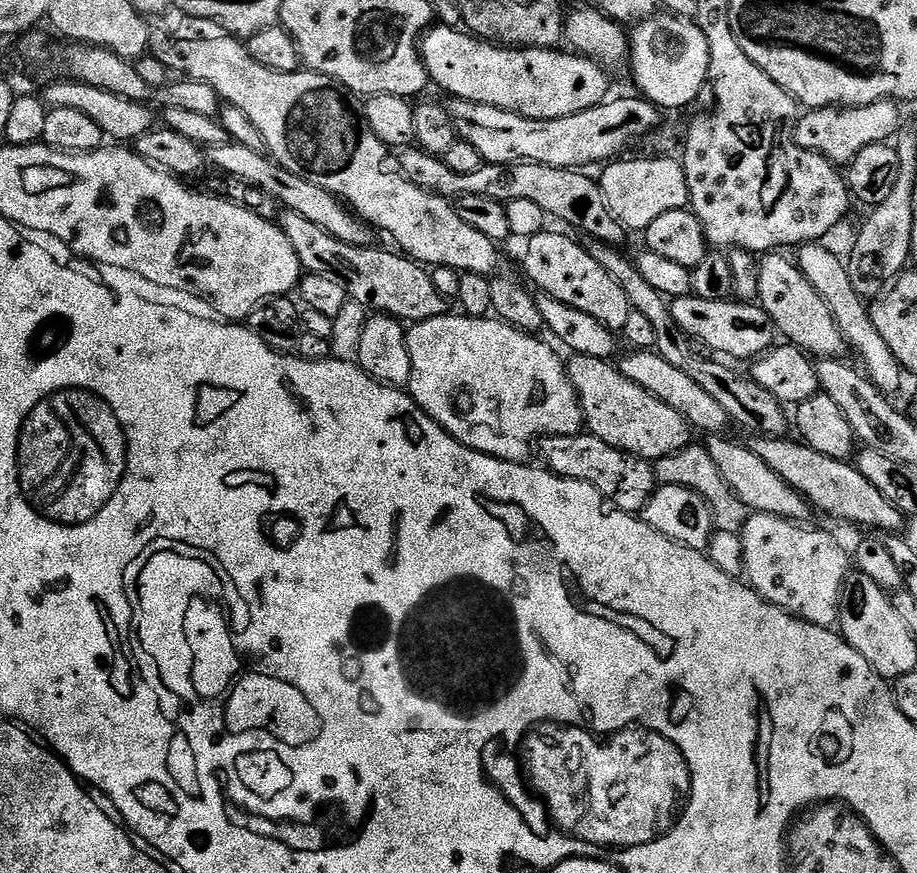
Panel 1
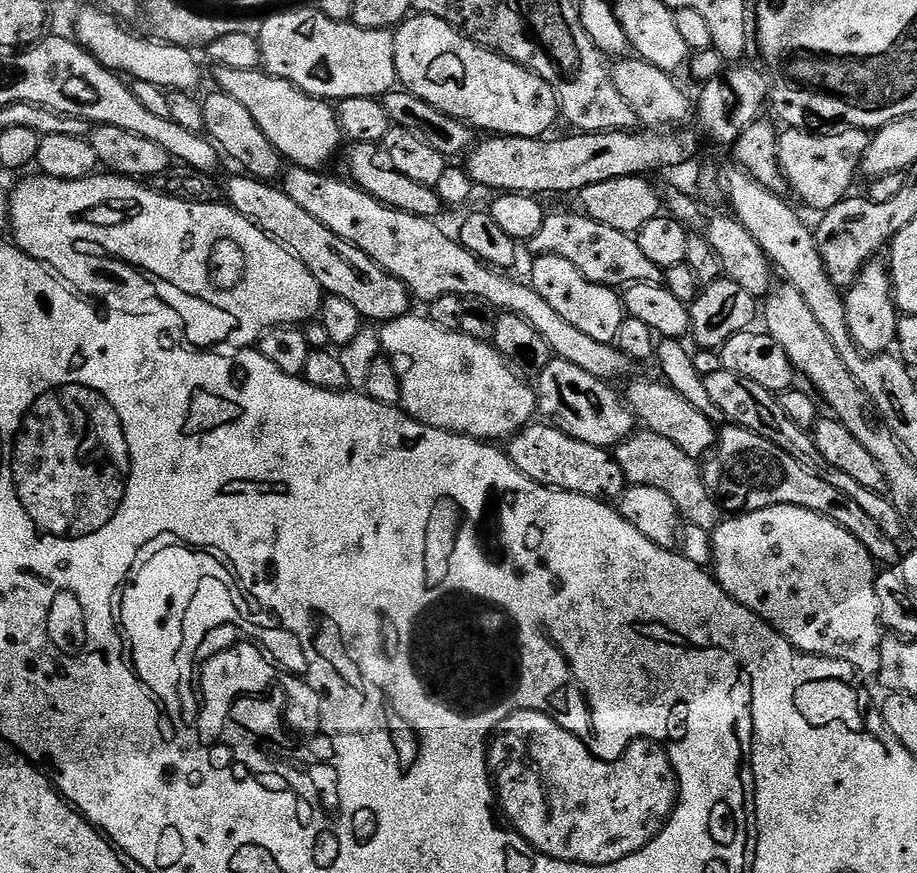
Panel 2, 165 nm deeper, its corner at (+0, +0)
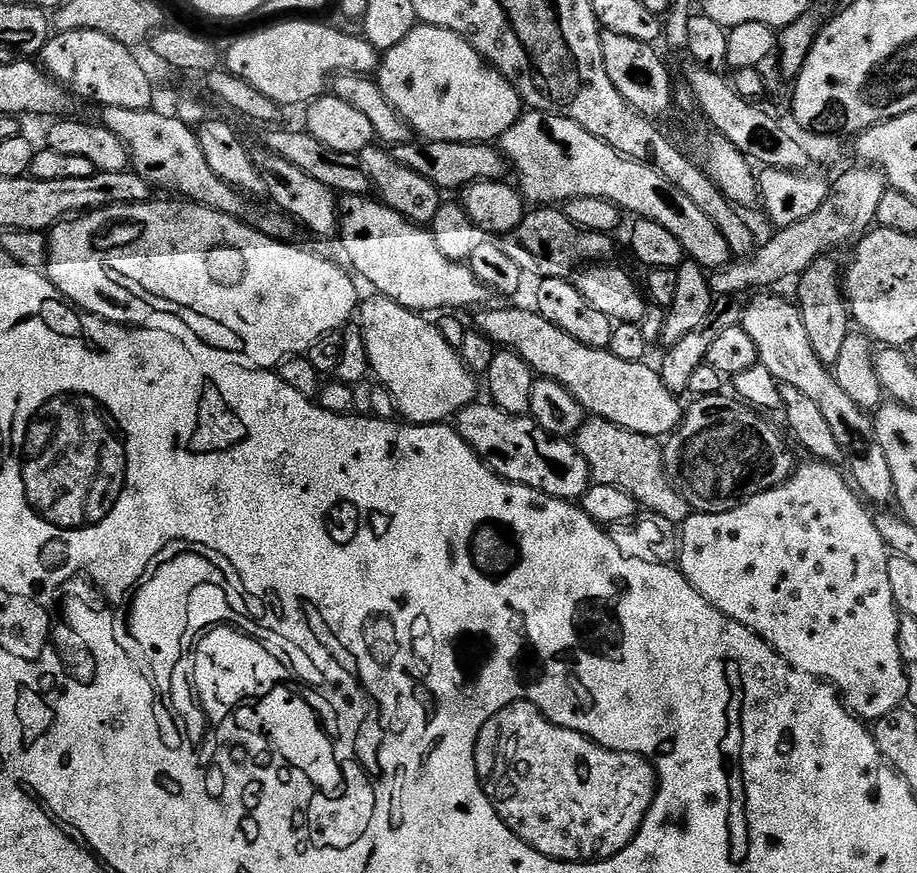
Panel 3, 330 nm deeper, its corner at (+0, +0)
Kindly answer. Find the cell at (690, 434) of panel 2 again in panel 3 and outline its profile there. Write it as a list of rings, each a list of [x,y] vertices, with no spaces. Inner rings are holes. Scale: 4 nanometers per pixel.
[[[531,307],[491,308],[479,313],[479,331],[501,349],[517,352],[537,377],[562,385],[584,407],[585,413],[657,438],[671,436],[683,420],[685,409],[682,404],[680,408],[681,397],[664,385],[659,371],[648,362],[622,362],[613,352],[582,346],[582,342],[574,342],[570,334],[546,322]]]

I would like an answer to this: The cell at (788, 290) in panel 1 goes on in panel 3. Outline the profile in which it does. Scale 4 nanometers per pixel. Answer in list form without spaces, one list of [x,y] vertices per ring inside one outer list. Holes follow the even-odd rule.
[[[525,111],[518,123],[500,137],[498,148],[511,171],[512,168],[516,171],[520,179],[518,187],[525,201],[548,206],[553,202],[573,200],[575,196],[609,200],[625,213],[633,212],[633,217],[658,222],[658,226],[670,230],[684,247],[687,259],[701,268],[719,270],[728,267],[730,253],[722,230],[718,230],[718,226],[714,226],[714,222],[706,218],[706,214],[702,214],[674,182],[662,178],[658,170],[615,152],[605,140],[599,140],[565,116]]]

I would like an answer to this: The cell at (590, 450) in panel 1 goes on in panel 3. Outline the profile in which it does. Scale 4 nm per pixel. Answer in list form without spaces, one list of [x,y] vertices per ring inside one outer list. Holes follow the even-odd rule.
[[[491,402],[480,403],[467,404],[455,417],[454,427],[460,433],[460,437],[480,455],[481,460],[496,475],[501,476],[503,480],[509,480],[511,484],[530,486],[534,490],[545,492],[548,496],[559,500],[576,502],[584,497],[586,490],[592,487],[594,481],[586,458],[582,458],[582,454],[571,439],[552,436],[546,430],[542,430],[542,426],[538,426],[531,415],[511,416]]]

